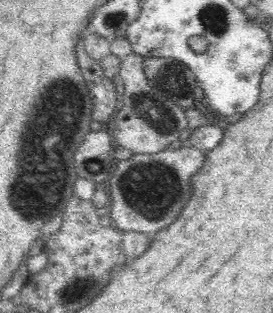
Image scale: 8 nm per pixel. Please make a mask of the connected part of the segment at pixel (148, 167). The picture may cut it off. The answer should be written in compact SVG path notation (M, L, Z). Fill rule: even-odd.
M189 145L153 153L134 153L129 159L116 161L108 177L111 193L109 216L120 232L155 233L175 221L181 207L191 197L190 177L203 165L206 154Z

